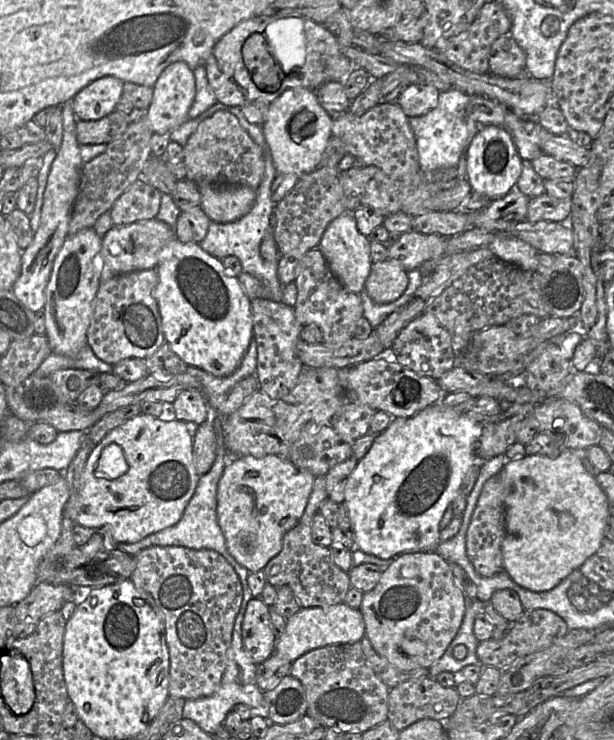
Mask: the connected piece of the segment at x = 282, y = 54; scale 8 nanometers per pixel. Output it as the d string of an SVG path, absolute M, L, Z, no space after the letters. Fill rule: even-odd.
M281 18L267 25L263 33L285 74L305 63L306 38L303 18Z

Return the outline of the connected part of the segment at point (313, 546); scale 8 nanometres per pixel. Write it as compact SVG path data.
M325 476L315 477L305 511L299 522L283 538L283 547L262 570L266 583L279 588L288 586L301 608L328 607L343 603L351 588L349 573L341 570L333 560L330 547L316 544L312 538L312 521L327 498Z

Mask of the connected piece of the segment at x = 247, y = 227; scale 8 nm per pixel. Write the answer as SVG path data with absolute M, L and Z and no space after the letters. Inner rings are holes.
M217 102L208 110L200 114L198 117L187 120L181 126L171 131L170 138L172 141L180 144L181 146L184 146L187 143L191 134L195 132L198 125L204 119L210 117L213 113L220 110L228 111L233 114L238 119L240 125L253 139L253 141L258 146L260 146L265 162L265 171L263 178L256 190L256 198L251 210L246 215L233 222L218 223L211 221L205 238L198 244L204 251L219 259L223 259L226 256L237 257L241 262L243 271L255 276L264 286L265 295L267 297L261 298L269 298L273 301L281 302L281 292L284 285L280 283L277 276L278 260L266 261L261 257L259 253L259 245L263 237L266 234L272 232L271 220L273 209L276 203L274 203L271 199L270 187L274 178L277 175L277 171L273 164L270 148L263 134L262 126L249 123L243 115L241 107L226 106L220 102Z

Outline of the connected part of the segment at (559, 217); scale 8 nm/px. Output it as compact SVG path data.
M544 192L537 197L530 198L526 220L562 222L570 215L571 203L572 197L558 199Z

